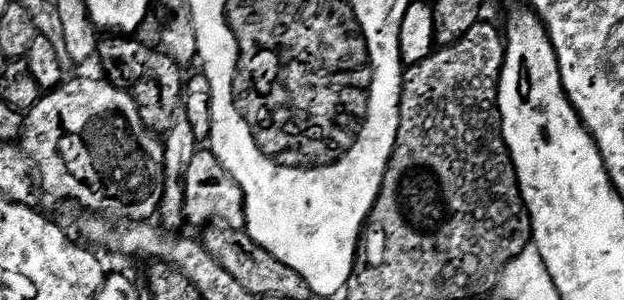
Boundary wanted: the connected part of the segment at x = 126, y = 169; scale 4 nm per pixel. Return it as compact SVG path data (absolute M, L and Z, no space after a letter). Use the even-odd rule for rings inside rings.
M98 78L66 80L58 89L43 93L42 99L25 115L20 145L33 162L37 181L45 193L47 190L54 198L67 198L82 206L78 208L83 211L111 220L145 222L162 209L166 148L163 139L144 124L133 93Z

